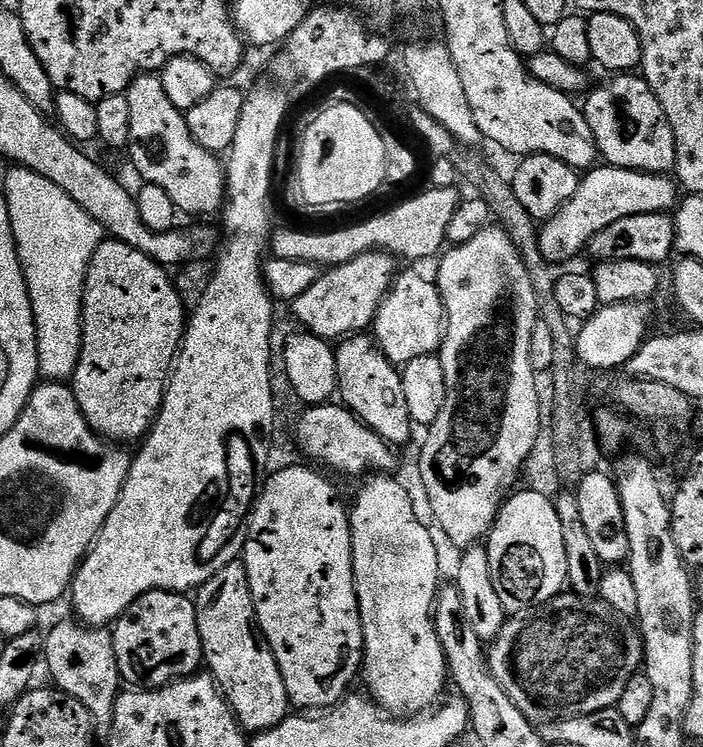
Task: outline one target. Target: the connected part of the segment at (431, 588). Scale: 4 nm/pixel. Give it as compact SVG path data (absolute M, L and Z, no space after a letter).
M372 474L367 477L363 481L364 485L360 488L360 493L356 496L356 501L353 504L350 504L350 519L352 521L352 565L354 566L354 582L356 583L356 593L358 594L358 606L360 607L360 617L362 618L362 626L364 627L364 662L362 665L362 681L364 680L364 684L368 689L366 689L367 695L371 697L371 699L375 700L377 704L380 705L381 708L384 709L385 712L389 714L395 714L400 718L408 718L413 714L424 714L429 711L437 703L436 695L440 692L440 687L443 686L444 680L446 684L446 677L448 676L448 663L446 662L446 658L444 657L444 651L442 650L442 642L438 642L438 634L436 633L436 627L432 624L432 618L434 615L434 609L436 606L436 594L440 591L442 587L442 579L440 580L440 552L436 549L436 540L432 537L432 532L427 528L426 525L420 521L420 516L416 513L416 504L412 501L412 496L407 492L406 489L403 488L402 485L399 484L398 481L395 480L395 475L392 474Z

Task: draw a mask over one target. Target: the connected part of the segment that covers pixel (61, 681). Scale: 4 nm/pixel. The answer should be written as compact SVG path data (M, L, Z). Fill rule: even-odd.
M60 620L49 630L48 636L46 632L42 640L42 660L48 663L51 683L61 692L78 698L78 702L86 706L89 717L95 723L97 720L104 730L111 729L112 708L122 691L112 633L104 626L89 626L72 620Z

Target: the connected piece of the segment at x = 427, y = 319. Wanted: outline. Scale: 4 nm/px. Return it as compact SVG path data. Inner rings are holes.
M401 271L384 295L374 321L374 339L391 364L403 366L414 358L439 353L446 313L435 283L420 272Z

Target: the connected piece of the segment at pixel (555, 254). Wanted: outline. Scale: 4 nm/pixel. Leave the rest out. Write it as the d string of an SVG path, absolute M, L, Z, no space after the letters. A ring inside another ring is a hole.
M593 167L581 175L580 185L574 198L570 198L570 202L566 202L566 206L559 208L549 220L543 221L542 227L539 229L541 252L555 266L562 266L567 260L574 259L583 248L585 251L591 245L594 237L602 230L606 230L606 226L614 226L614 222L622 222L622 218L630 218L634 214L671 213L677 207L678 184L671 175L639 172L633 168L600 167Z

